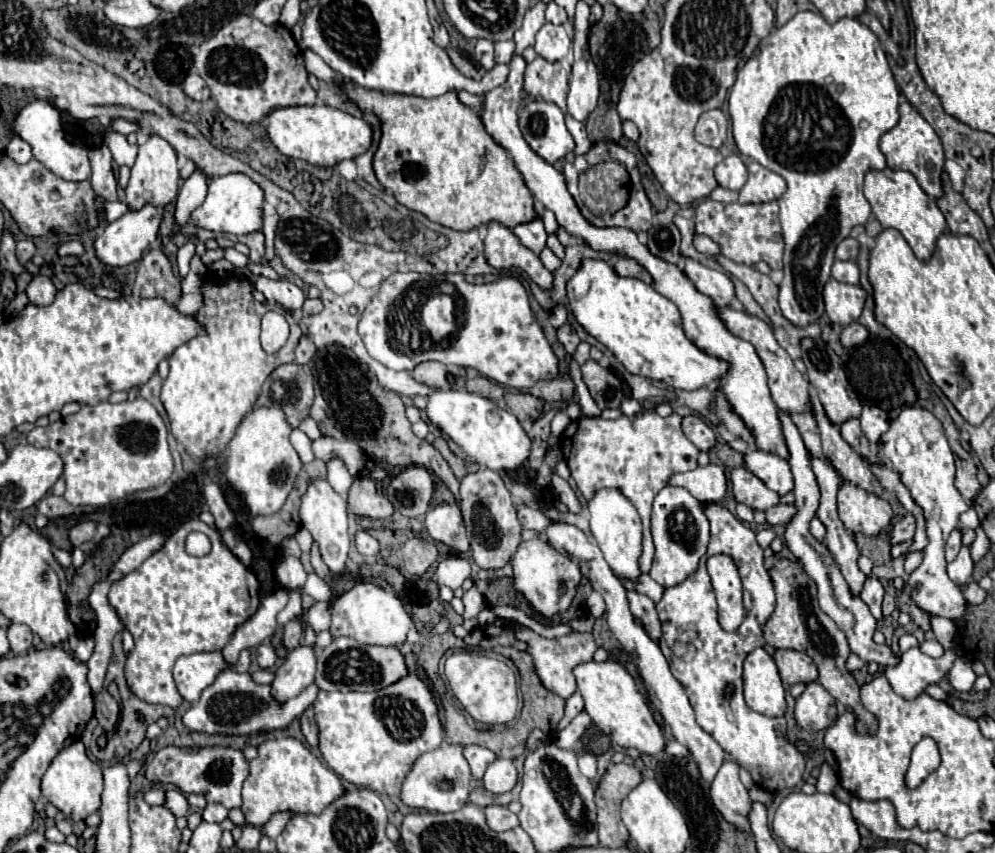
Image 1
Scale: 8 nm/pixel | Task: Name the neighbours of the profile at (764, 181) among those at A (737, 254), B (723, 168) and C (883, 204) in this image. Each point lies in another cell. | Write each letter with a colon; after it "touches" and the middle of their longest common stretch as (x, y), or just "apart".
A: touches (757, 203)
B: touches (747, 176)
C: apart

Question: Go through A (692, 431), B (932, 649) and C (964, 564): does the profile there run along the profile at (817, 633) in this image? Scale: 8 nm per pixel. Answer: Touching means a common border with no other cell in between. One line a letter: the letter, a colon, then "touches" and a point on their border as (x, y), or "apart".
A: apart
B: apart
C: apart

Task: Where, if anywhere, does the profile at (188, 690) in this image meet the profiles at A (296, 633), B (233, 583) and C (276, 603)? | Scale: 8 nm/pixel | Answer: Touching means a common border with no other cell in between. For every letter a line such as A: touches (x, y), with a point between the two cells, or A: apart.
A: apart
B: touches (174, 665)
C: touches (225, 658)

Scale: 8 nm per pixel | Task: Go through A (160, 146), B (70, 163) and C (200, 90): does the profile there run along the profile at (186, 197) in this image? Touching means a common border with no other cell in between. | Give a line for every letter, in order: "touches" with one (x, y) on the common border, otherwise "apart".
A: touches (178, 189)
B: apart
C: apart

